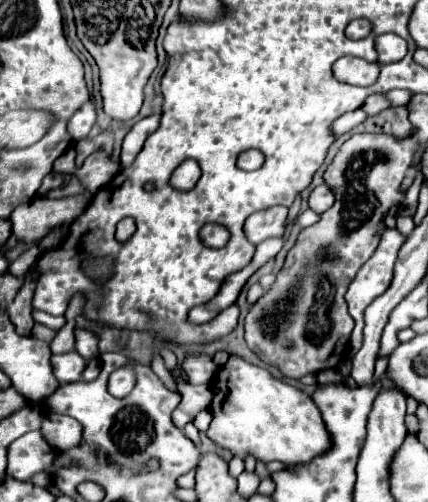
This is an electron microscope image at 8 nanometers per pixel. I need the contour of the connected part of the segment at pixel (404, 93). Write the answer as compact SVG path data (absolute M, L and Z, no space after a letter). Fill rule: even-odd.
M390 90L384 96L392 102L392 106L406 106L412 98L412 92L410 90Z

